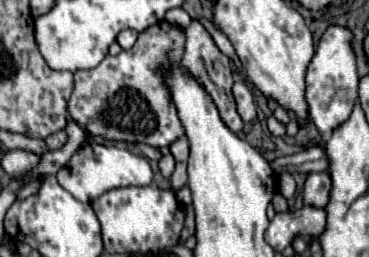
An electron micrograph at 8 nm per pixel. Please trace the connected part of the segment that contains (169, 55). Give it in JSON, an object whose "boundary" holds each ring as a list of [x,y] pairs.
{"boundary":[[[161,21],[139,33],[137,43],[119,55],[107,55],[95,69],[75,73],[75,89],[67,105],[67,117],[85,133],[103,141],[147,143],[169,147],[185,135],[167,87],[167,69],[183,55],[185,33],[177,25]]]}

